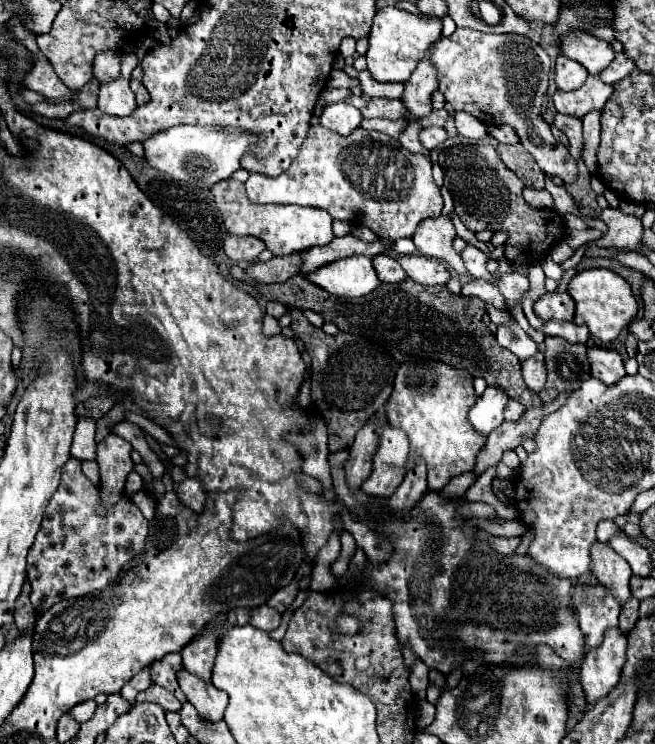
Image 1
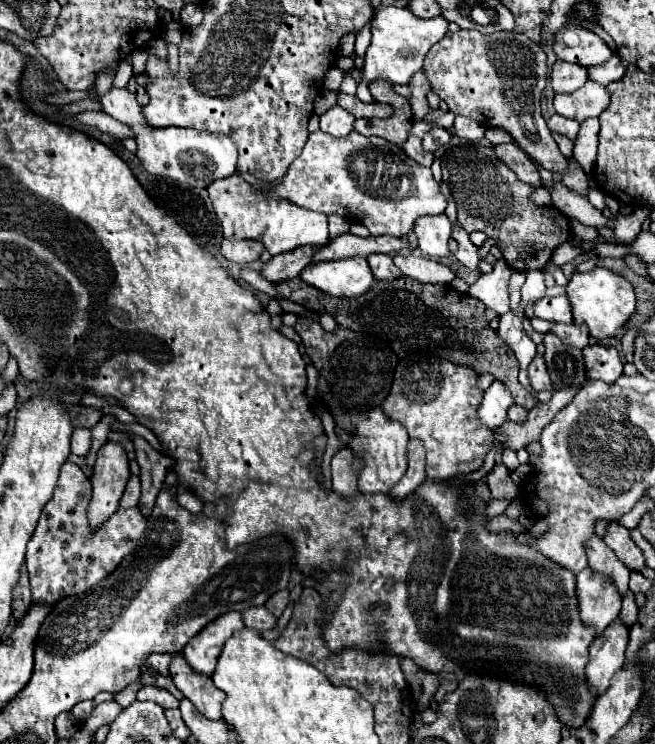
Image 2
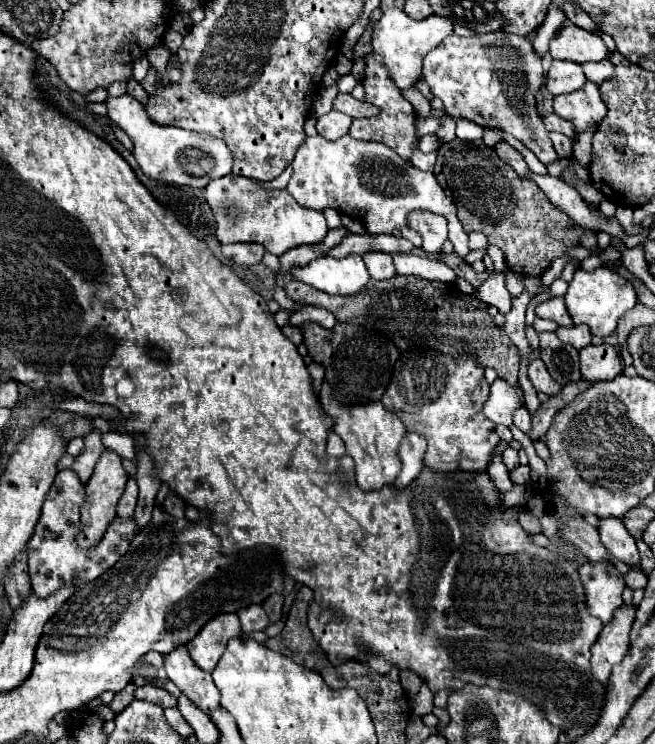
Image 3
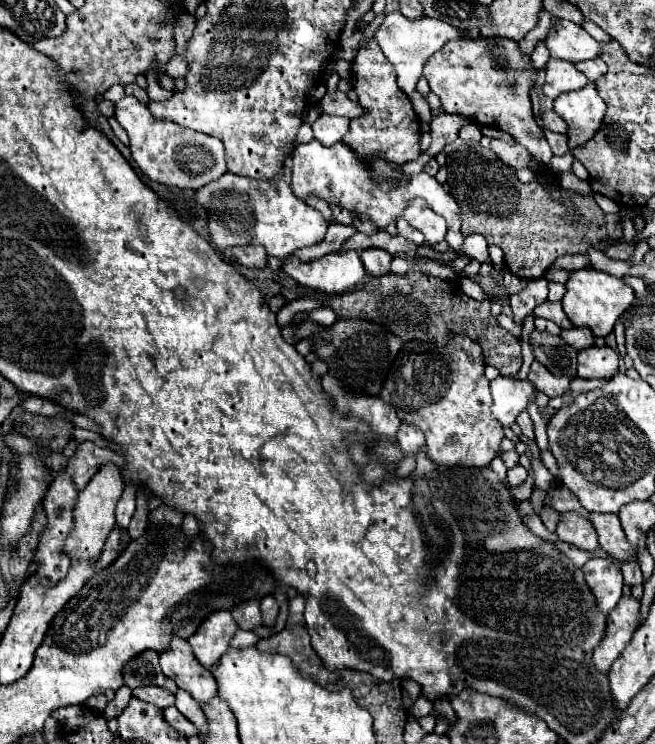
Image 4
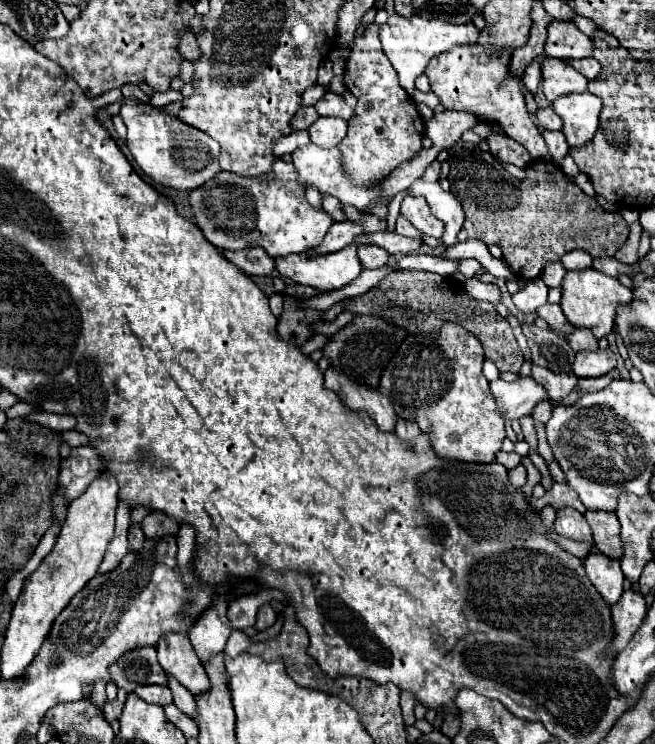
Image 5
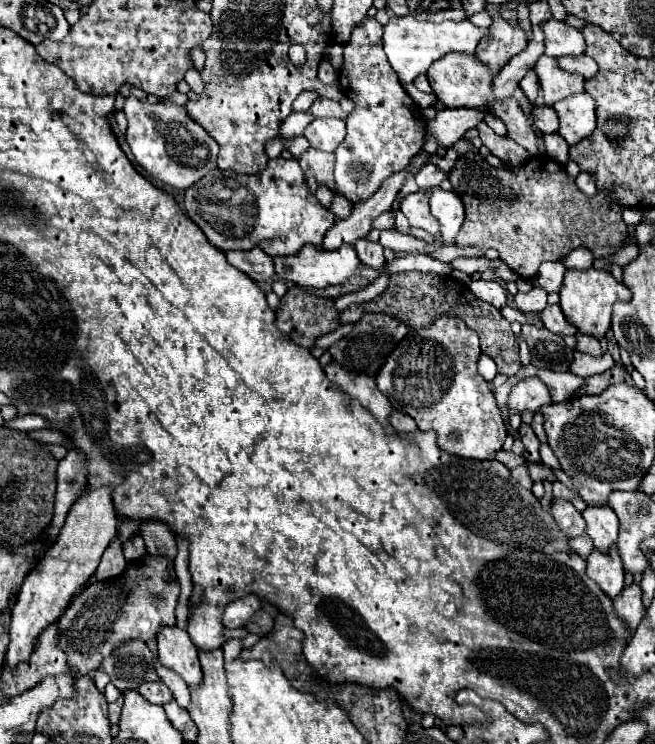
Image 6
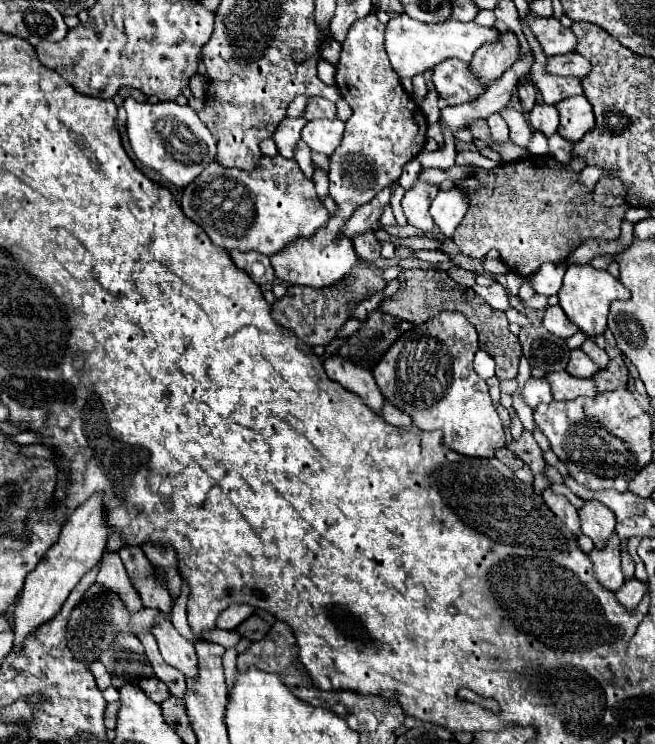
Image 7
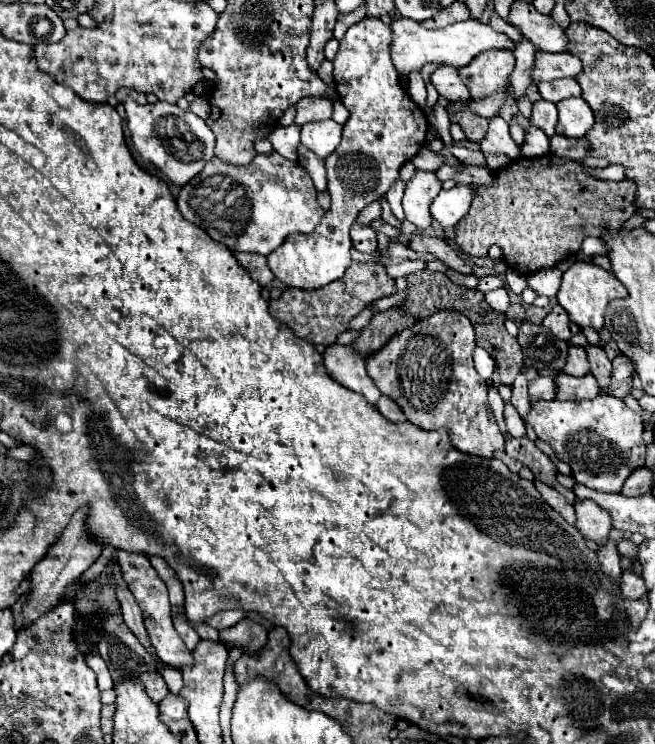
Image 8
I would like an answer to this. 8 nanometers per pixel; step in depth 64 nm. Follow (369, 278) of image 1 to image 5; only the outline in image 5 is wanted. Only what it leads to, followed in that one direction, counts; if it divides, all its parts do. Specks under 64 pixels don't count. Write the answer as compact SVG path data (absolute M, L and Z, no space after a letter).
M346 246L340 252L326 256L310 256L310 252L302 252L276 258L276 270L280 276L290 278L296 284L318 290L338 290L350 284L362 272L362 266L356 256L356 246Z

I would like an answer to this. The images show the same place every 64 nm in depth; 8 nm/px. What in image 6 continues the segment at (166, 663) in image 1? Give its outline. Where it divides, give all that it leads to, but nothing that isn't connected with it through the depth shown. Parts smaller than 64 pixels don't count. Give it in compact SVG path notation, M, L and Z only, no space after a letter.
M130 640L130 644L116 648L106 660L102 660L102 668L118 690L130 690L138 688L142 682L158 680L152 664L152 652L140 640Z

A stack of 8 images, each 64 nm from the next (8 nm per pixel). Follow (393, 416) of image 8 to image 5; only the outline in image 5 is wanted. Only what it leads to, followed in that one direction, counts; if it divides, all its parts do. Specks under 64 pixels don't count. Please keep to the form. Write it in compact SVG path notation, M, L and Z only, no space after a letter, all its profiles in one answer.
M398 418L394 432L396 432L396 436L398 436L400 440L412 440L412 438L416 438L416 436L420 434L420 428L418 428L418 424L416 424L414 420L410 420L410 418L408 418L408 420L406 420L406 418Z

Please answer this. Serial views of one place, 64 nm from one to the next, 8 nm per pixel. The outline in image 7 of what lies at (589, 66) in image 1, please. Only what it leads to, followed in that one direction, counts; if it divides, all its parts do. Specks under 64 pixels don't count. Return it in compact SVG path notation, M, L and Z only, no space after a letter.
M528 12L526 24L530 26L532 34L540 42L546 56L574 52L576 36L572 34L570 28L564 28L554 16L542 18L542 16L534 16L534 12Z

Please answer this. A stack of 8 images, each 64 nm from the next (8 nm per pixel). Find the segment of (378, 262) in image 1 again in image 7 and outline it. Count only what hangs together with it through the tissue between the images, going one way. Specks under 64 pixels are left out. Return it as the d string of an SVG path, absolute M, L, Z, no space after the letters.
M364 232L362 236L354 236L352 240L354 248L356 248L356 254L368 262L368 264L374 264L378 258L380 258L380 242L374 240L374 232Z

